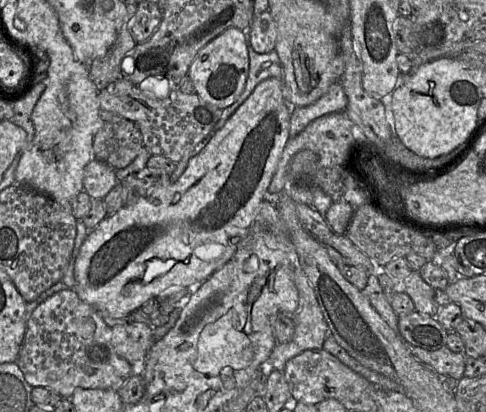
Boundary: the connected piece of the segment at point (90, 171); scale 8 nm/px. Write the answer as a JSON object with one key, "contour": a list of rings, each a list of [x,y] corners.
{"contour":[[[94,157],[85,167],[84,177],[83,177],[83,187],[84,191],[86,191],[92,198],[96,199],[104,199],[104,197],[111,191],[111,189],[118,183],[115,169],[120,168],[113,168],[107,163],[97,159]]]}

